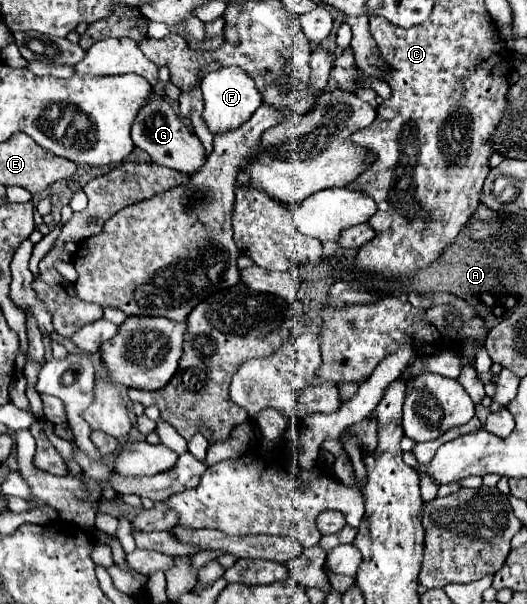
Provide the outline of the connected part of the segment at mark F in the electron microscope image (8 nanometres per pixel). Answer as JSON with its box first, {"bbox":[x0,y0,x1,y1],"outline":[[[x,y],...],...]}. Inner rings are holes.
{"bbox":[201,66,261,136],"outline":[[[237,66],[209,72],[201,82],[201,92],[205,100],[203,120],[213,136],[239,128],[261,106],[261,94],[255,90],[255,82],[251,82],[251,78],[247,78],[247,74],[243,74],[243,70],[239,70]]]}

